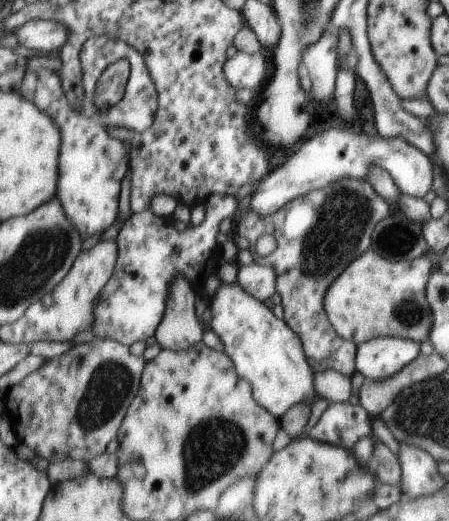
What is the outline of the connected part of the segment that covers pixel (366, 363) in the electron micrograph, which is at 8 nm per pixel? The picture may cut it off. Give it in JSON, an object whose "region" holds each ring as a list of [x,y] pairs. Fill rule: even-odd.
{"region":[[[377,337],[358,345],[355,369],[365,380],[385,381],[418,359],[421,345],[402,337]]]}

